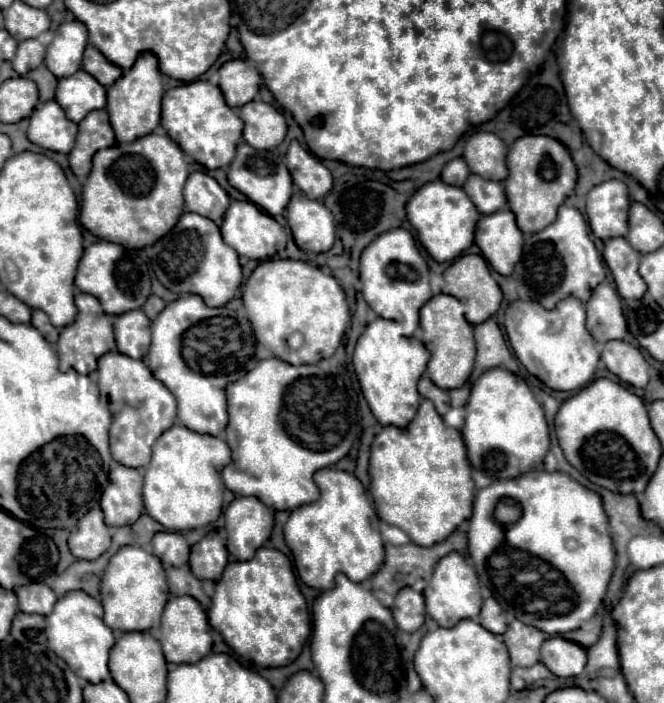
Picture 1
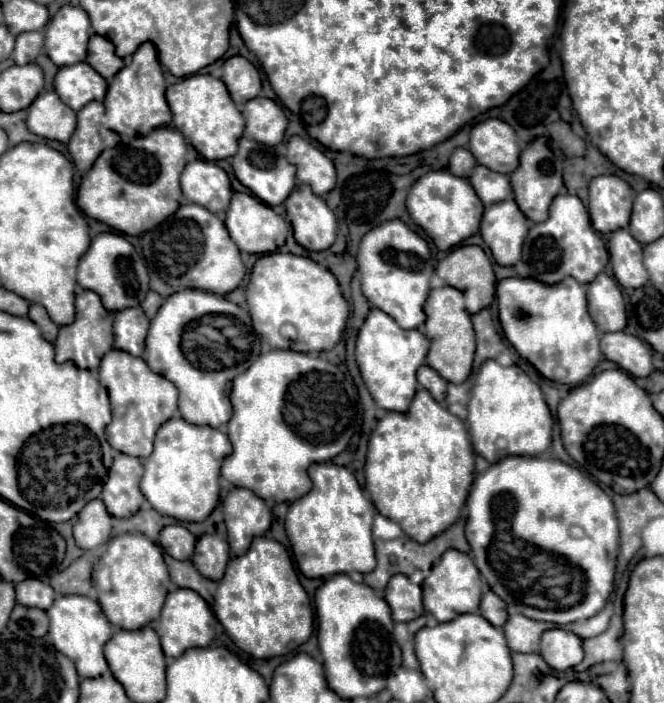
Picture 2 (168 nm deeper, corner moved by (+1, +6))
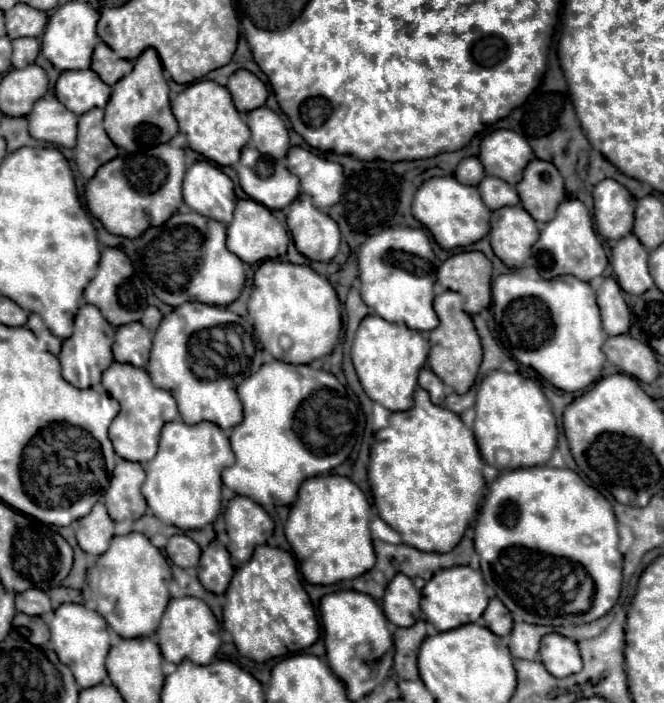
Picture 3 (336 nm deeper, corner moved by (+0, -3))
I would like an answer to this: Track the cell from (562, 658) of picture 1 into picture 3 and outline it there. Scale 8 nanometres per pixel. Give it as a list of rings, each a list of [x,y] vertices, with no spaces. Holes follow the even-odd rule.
[[[545,634],[541,638],[541,662],[555,678],[565,678],[581,670],[581,656],[577,642],[561,634]]]

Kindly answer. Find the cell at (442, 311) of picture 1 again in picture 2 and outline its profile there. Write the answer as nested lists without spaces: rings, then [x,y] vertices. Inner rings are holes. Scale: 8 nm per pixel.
[[[454,287],[432,289],[424,305],[424,313],[426,313],[424,335],[430,339],[430,351],[426,359],[428,367],[432,367],[448,383],[464,383],[472,371],[476,343],[474,343],[470,313],[464,309],[462,293],[456,291]]]

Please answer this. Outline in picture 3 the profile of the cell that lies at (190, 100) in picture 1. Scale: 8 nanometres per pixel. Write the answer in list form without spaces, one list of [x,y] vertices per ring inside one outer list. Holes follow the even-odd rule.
[[[213,80],[193,82],[181,94],[177,94],[171,108],[179,122],[179,130],[187,136],[189,146],[195,152],[219,166],[231,166],[239,160],[241,148],[249,142],[249,128],[233,106],[231,94],[225,86],[219,86]]]

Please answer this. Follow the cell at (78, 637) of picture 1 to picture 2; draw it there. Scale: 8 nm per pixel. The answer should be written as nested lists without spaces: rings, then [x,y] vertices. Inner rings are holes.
[[[84,595],[56,597],[54,605],[48,609],[48,619],[50,619],[48,629],[50,643],[56,647],[56,651],[72,659],[82,679],[100,677],[104,671],[108,671],[108,663],[104,659],[104,645],[112,637],[112,625],[106,619],[98,601]]]

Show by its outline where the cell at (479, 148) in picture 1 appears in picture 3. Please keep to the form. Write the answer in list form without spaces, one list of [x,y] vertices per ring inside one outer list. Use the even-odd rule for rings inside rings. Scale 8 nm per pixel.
[[[513,130],[491,132],[483,138],[479,150],[479,160],[485,164],[485,172],[509,182],[511,186],[521,180],[521,174],[531,158],[533,150],[529,142]]]

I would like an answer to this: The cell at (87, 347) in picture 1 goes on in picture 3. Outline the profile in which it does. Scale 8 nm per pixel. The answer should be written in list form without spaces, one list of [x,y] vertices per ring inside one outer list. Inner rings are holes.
[[[91,304],[81,306],[75,318],[75,332],[71,338],[63,340],[63,348],[59,354],[63,378],[77,388],[91,388],[93,384],[99,384],[101,374],[113,364],[113,354],[111,354],[113,336],[115,328],[101,316],[97,306]]]

